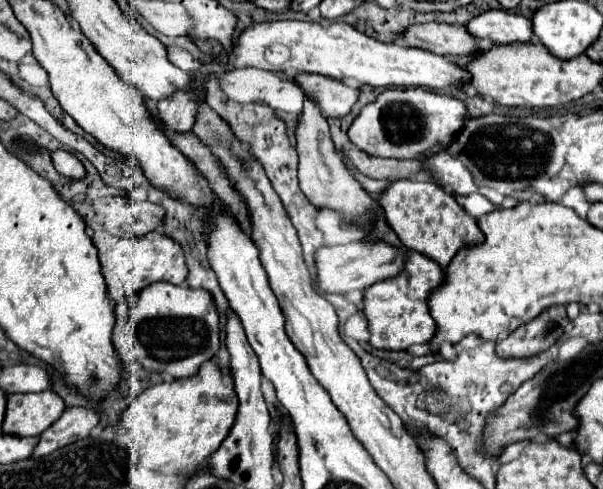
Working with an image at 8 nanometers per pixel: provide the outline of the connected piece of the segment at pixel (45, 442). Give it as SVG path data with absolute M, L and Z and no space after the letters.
M69 408L63 412L63 416L51 424L39 438L39 444L35 446L31 458L43 458L63 446L69 446L73 442L83 440L95 426L99 424L97 412L89 408Z

